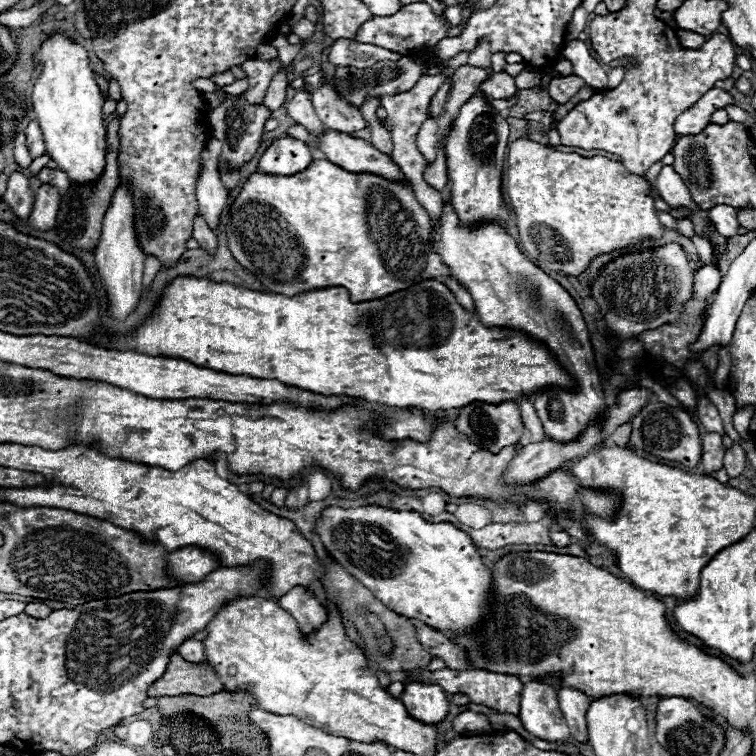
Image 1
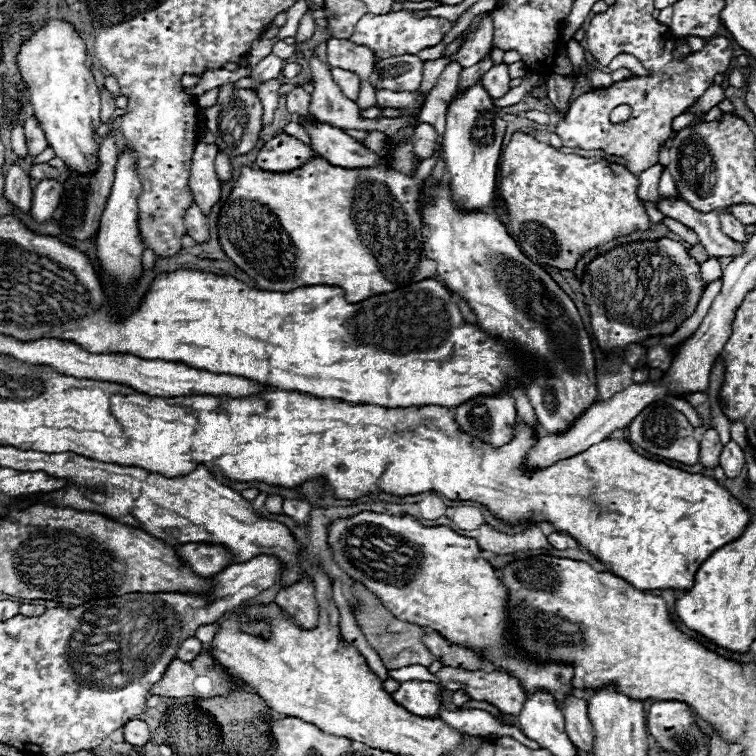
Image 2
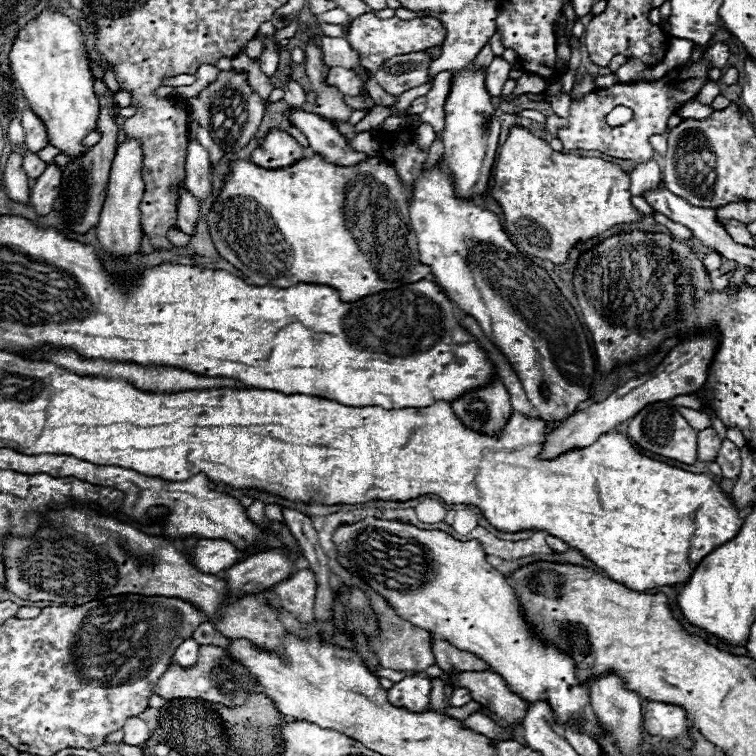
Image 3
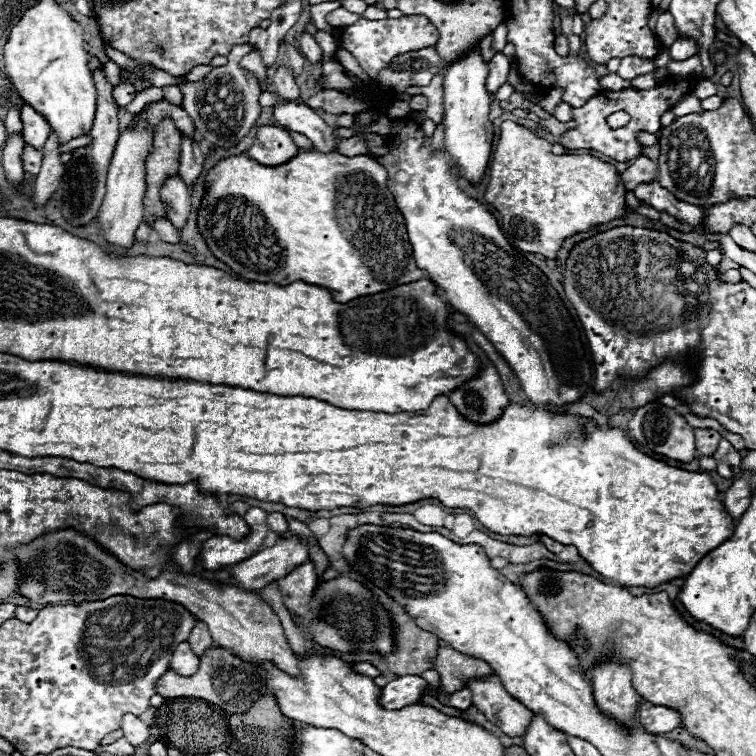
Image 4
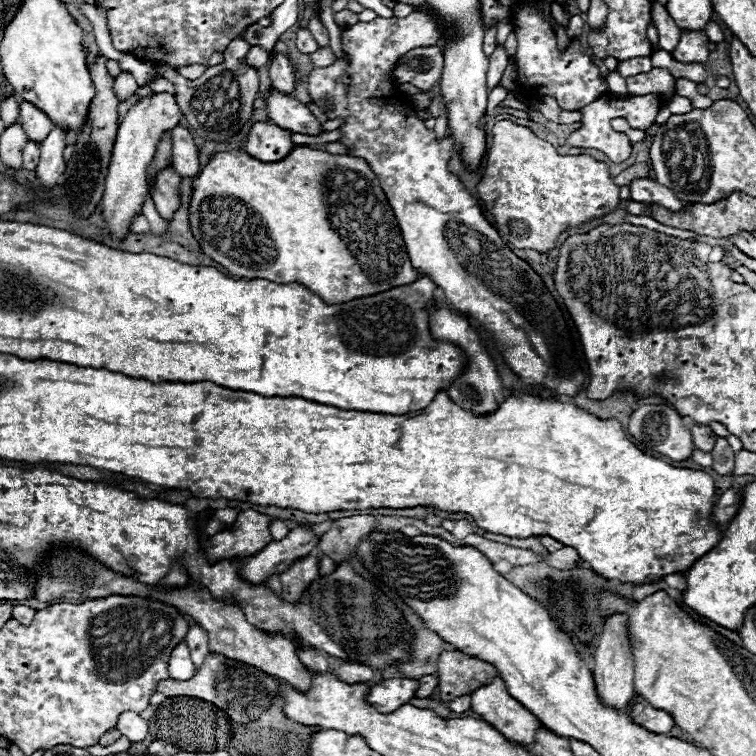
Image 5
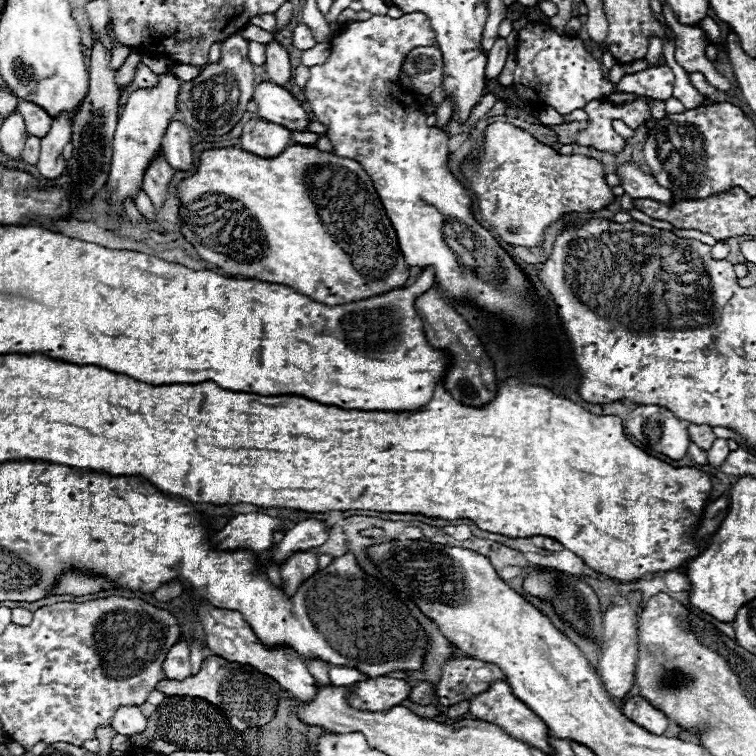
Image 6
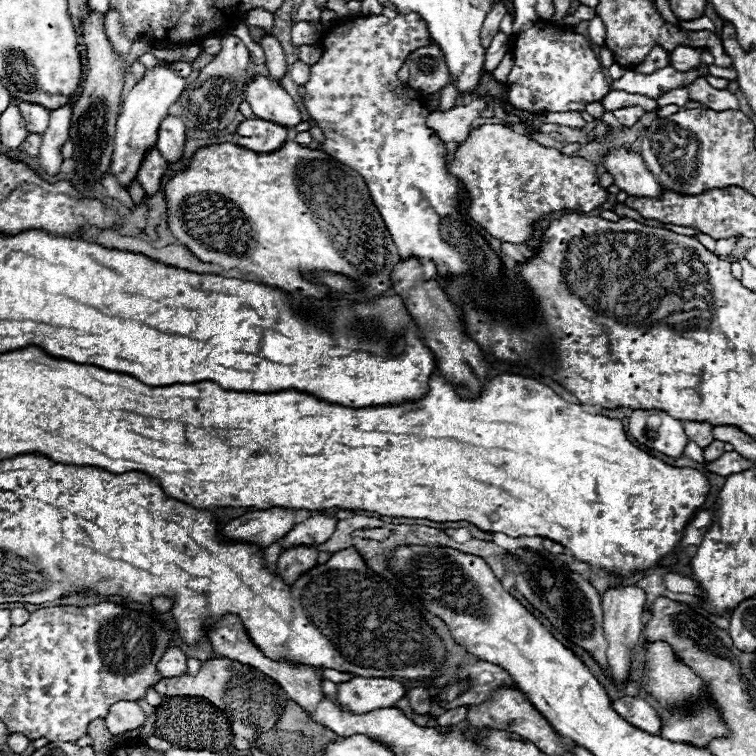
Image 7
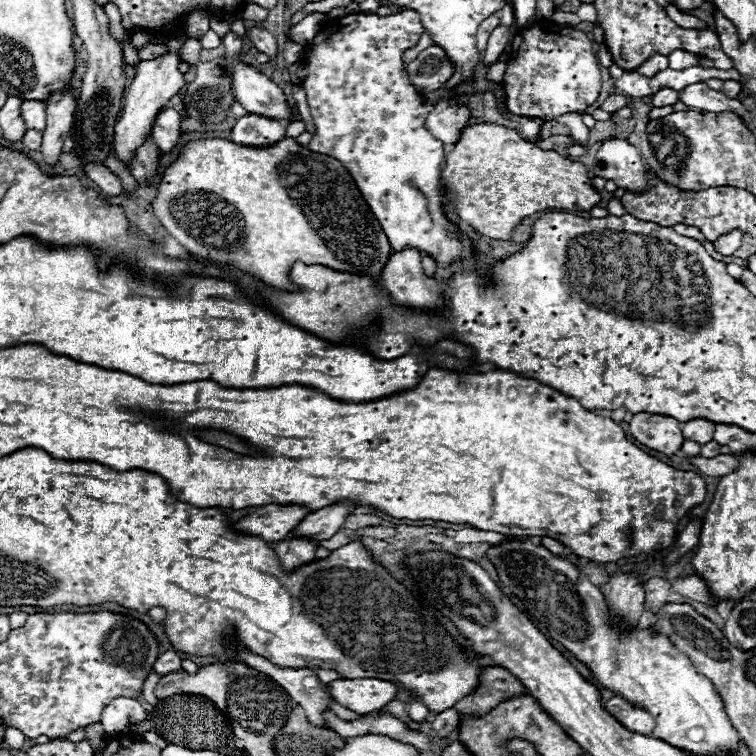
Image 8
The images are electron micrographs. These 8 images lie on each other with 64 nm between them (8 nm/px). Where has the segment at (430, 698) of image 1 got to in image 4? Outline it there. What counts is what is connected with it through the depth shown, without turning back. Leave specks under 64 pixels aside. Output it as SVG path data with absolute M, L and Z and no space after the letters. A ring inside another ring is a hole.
M400 676L386 686L382 686L380 692L380 706L382 708L404 708L408 704L416 704L418 698L424 694L426 682L420 676Z

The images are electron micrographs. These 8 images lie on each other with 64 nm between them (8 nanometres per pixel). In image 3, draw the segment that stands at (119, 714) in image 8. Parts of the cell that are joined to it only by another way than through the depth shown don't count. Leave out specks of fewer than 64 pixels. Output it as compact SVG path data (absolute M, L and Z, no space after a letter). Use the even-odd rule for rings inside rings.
M132 716L124 724L124 742L130 746L142 746L151 736L151 730L146 726L144 720Z

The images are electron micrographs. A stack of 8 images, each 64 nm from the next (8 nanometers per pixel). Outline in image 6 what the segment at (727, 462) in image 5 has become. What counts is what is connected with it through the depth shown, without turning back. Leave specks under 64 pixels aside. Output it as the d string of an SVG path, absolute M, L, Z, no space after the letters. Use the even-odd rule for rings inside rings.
M716 438L714 444L712 444L712 448L706 450L706 454L708 454L708 464L710 464L710 466L720 466L720 464L726 460L728 452L730 452L730 450L728 450L728 442L722 440L722 438Z

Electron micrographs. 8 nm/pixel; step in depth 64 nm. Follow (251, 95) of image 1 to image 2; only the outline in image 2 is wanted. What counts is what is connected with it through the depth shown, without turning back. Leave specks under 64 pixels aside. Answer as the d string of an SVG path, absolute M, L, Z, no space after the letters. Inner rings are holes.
M270 54L266 58L262 58L256 68L252 69L251 77L256 80L270 80L270 78L278 78L280 72L282 72L282 66L284 66L284 60Z

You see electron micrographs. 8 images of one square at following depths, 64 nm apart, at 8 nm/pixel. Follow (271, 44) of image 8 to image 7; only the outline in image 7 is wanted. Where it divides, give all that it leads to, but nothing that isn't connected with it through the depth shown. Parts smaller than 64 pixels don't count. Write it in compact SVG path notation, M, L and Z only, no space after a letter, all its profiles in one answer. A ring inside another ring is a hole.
M264 34L264 40L258 40L258 44L262 46L262 50L266 54L266 66L268 66L270 78L280 80L286 72L286 56L284 56L280 42L274 36Z

